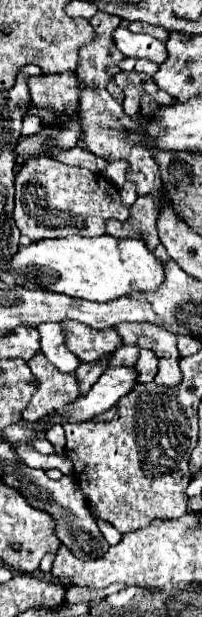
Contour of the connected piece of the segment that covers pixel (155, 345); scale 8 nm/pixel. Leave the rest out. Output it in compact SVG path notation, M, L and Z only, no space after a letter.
M120 323L114 325L116 333L120 333L120 339L124 345L138 345L144 349L150 349L156 353L158 359L164 361L178 361L178 349L176 349L176 335L168 333L164 327L152 325L152 323Z

